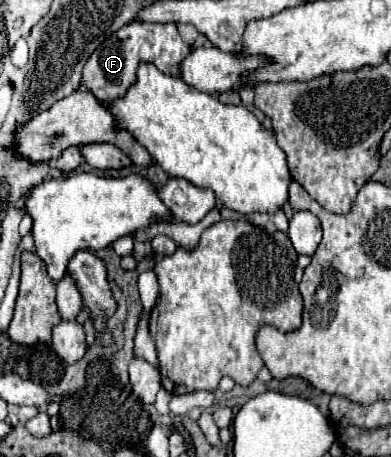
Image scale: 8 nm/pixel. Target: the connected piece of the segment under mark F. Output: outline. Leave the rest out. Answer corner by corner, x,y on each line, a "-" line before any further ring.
133,21
129,25
123,25
111,41
99,45
93,55
87,59
83,67
83,83
89,87
89,91
99,101
111,101
115,97
121,97
127,87
135,83
135,71
141,61
153,63
161,73
177,77
179,75
179,63
189,53
189,45
183,43
175,23
143,23

